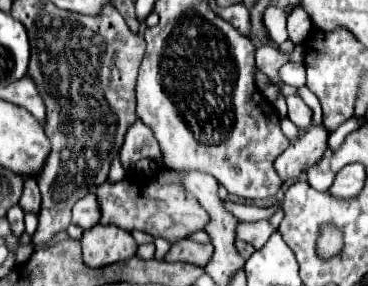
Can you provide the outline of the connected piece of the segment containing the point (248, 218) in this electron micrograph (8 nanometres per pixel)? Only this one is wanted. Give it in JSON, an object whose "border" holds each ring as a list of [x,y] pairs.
{"border":[[[224,200],[223,203],[226,209],[232,213],[238,221],[242,222],[255,222],[271,218],[278,210],[283,208],[283,202],[280,202],[271,208],[260,208],[252,205],[236,204],[230,200]]]}

